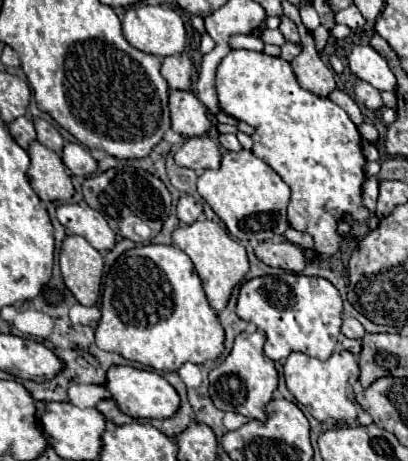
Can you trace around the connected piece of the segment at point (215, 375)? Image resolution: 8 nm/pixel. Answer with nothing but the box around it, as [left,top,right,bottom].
[209,331,279,423]

